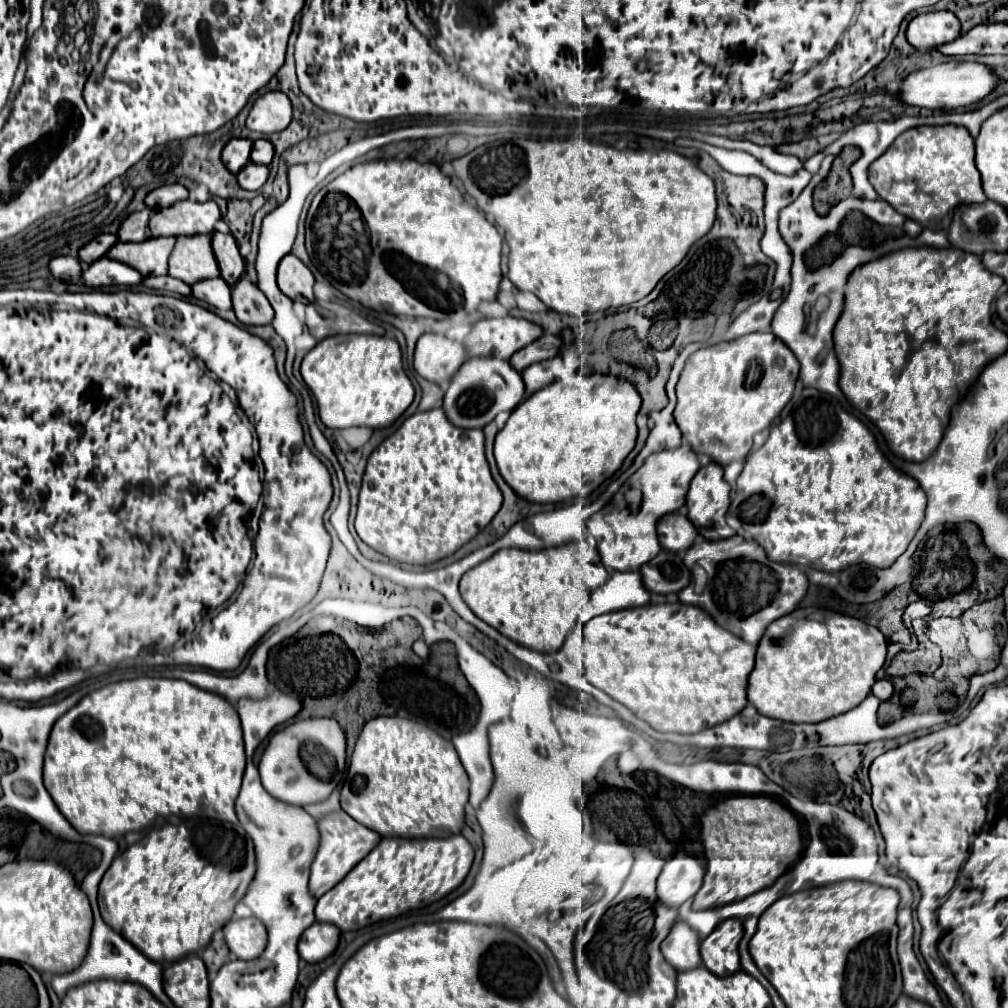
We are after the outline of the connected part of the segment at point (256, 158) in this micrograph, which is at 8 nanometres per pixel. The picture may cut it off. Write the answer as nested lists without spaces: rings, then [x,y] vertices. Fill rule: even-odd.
[[[257,139],[253,143],[251,149],[251,161],[253,163],[261,163],[261,165],[269,165],[273,159],[273,145],[267,139]]]

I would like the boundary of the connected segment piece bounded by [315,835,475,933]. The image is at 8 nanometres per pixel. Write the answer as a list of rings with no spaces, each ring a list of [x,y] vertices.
[[[453,835],[447,839],[383,839],[361,863],[355,865],[355,869],[337,883],[331,891],[327,891],[315,907],[315,917],[321,923],[333,923],[343,933],[345,931],[357,931],[367,925],[373,925],[383,919],[391,919],[397,915],[403,915],[411,909],[427,907],[443,897],[447,897],[451,891],[455,891],[467,877],[471,865],[473,865],[475,853],[469,841],[463,835]]]

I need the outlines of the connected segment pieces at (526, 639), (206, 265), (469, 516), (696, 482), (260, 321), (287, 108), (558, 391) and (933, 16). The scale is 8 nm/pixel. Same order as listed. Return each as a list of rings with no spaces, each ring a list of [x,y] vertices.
[[[569,543],[543,551],[501,549],[461,577],[463,601],[487,625],[511,641],[539,653],[557,651],[573,629],[589,595],[607,581],[597,549]]]
[[[179,235],[169,257],[169,275],[185,281],[187,285],[219,277],[219,267],[211,249],[211,235]]]
[[[443,409],[415,413],[387,437],[369,457],[359,493],[359,507],[355,517],[357,535],[375,551],[391,561],[409,565],[429,565],[453,555],[459,547],[471,541],[497,515],[503,495],[491,477],[481,429],[461,429],[449,423]]]
[[[709,463],[709,465],[701,467],[691,481],[691,489],[687,493],[687,509],[689,509],[687,517],[697,527],[697,531],[709,541],[729,539],[735,535],[735,531],[725,521],[725,513],[729,509],[729,491],[731,491],[731,487],[723,479],[723,467],[717,463]]]
[[[241,277],[231,287],[231,299],[233,299],[233,311],[243,325],[269,325],[271,323],[273,309],[265,293],[261,293],[255,283]]]
[[[267,91],[253,103],[247,117],[247,127],[259,133],[277,133],[291,123],[291,117],[293,107],[289,97],[283,91]]]
[[[579,375],[579,381],[573,379],[573,385],[569,385],[565,381],[555,381],[549,387],[543,387],[541,391],[533,393],[527,401],[523,401],[511,413],[505,427],[497,433],[497,437],[495,437],[495,459],[497,459],[497,465],[499,465],[499,473],[513,487],[513,491],[517,491],[517,495],[521,495],[523,499],[533,501],[533,503],[557,503],[557,501],[565,501],[569,498],[589,496],[605,479],[609,479],[623,465],[625,457],[635,447],[635,439],[637,439],[635,415],[639,413],[639,407],[641,407],[641,397],[639,397],[635,385],[629,383],[627,379],[621,379],[621,377],[611,377],[611,375],[587,375],[587,377],[583,377],[583,375]]]
[[[931,11],[913,17],[905,37],[915,49],[933,49],[957,39],[959,33],[959,19],[951,11]]]

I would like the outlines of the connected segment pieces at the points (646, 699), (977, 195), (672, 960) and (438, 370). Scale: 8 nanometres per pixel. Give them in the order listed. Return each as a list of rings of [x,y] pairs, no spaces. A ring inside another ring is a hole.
[[[685,603],[641,605],[605,613],[583,627],[585,677],[617,699],[655,731],[697,733],[737,715],[747,705],[747,677],[753,671],[755,647],[719,627],[701,607]]]
[[[957,125],[905,131],[881,159],[875,159],[869,165],[869,181],[883,201],[907,219],[921,223],[925,229],[947,231],[957,207],[983,203],[987,199],[975,167],[973,137]]]
[[[677,921],[671,929],[671,935],[661,945],[661,951],[669,965],[673,965],[677,971],[689,971],[701,965],[699,947],[701,941],[697,931],[693,931],[687,923]]]
[[[425,333],[417,341],[413,367],[417,375],[431,383],[449,383],[461,363],[465,361],[465,347],[445,335]]]

